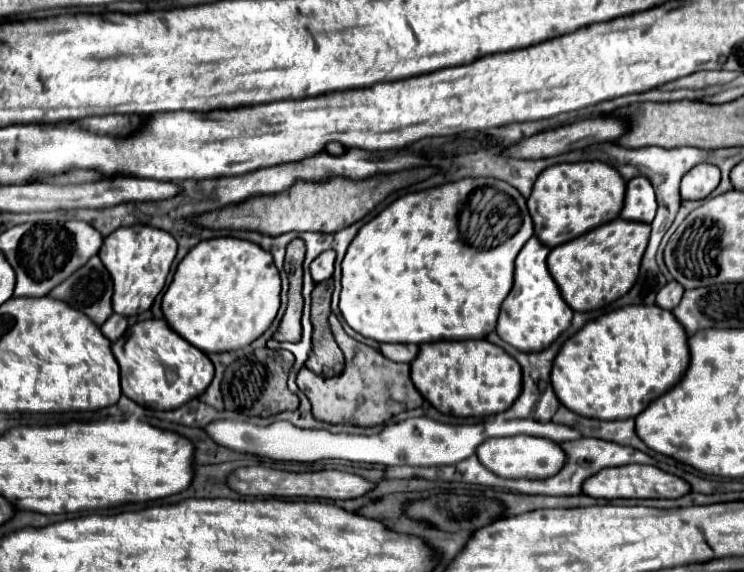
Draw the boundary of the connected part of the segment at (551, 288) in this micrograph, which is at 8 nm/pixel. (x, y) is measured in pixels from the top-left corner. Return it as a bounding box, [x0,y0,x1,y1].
[497,236,573,352]

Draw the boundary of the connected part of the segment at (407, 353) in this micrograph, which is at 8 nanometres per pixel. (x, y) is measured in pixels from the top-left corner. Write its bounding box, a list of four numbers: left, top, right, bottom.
[381,344,419,364]

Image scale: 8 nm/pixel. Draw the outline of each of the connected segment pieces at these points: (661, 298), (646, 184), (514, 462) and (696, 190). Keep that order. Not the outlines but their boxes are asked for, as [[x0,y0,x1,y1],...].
[[657,280,685,310],[621,176,657,224],[477,434,567,480],[681,164,719,200]]

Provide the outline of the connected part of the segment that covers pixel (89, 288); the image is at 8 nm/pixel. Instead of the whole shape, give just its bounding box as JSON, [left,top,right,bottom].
[47,256,113,326]

